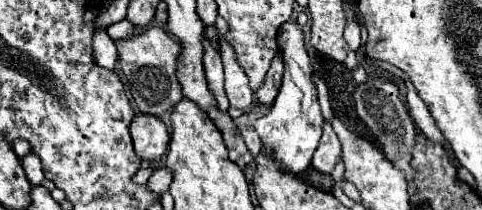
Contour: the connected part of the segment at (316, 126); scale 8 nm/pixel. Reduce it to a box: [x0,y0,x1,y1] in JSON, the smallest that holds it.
[254,21,324,173]

